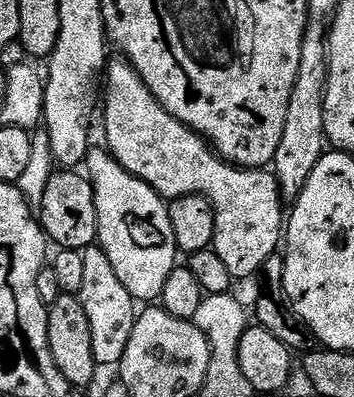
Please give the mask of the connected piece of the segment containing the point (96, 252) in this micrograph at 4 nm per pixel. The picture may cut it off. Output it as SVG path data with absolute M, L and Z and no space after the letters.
M92 245L85 248L82 259L84 276L79 298L87 313L87 322L91 324L91 349L95 352L98 368L116 368L127 350L127 341L131 341L131 329L135 329L139 307L131 293L123 289L123 281L119 281L102 247Z

